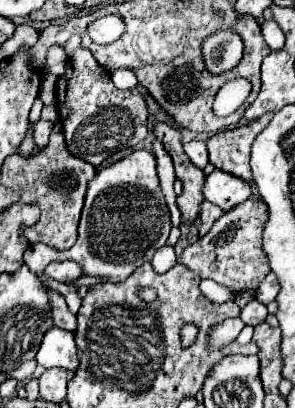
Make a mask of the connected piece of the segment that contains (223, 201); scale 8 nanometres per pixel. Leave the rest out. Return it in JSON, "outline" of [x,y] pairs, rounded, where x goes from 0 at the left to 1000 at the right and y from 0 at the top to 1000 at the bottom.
{"outline":[[[725,414],[698,434],[692,483],[732,498],[739,507],[753,507],[759,517],[780,517],[793,502],[847,483],[854,453],[861,453],[854,444],[827,444],[827,439],[807,439],[800,429],[766,429],[766,419]]]}

